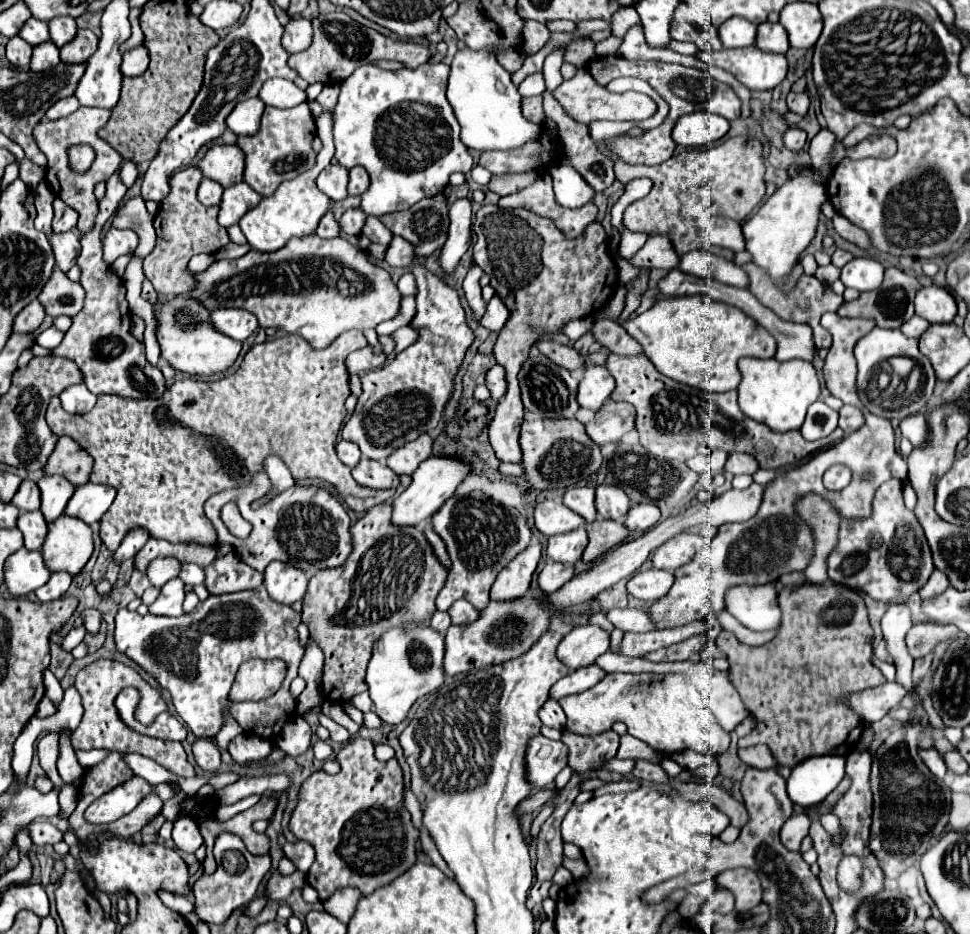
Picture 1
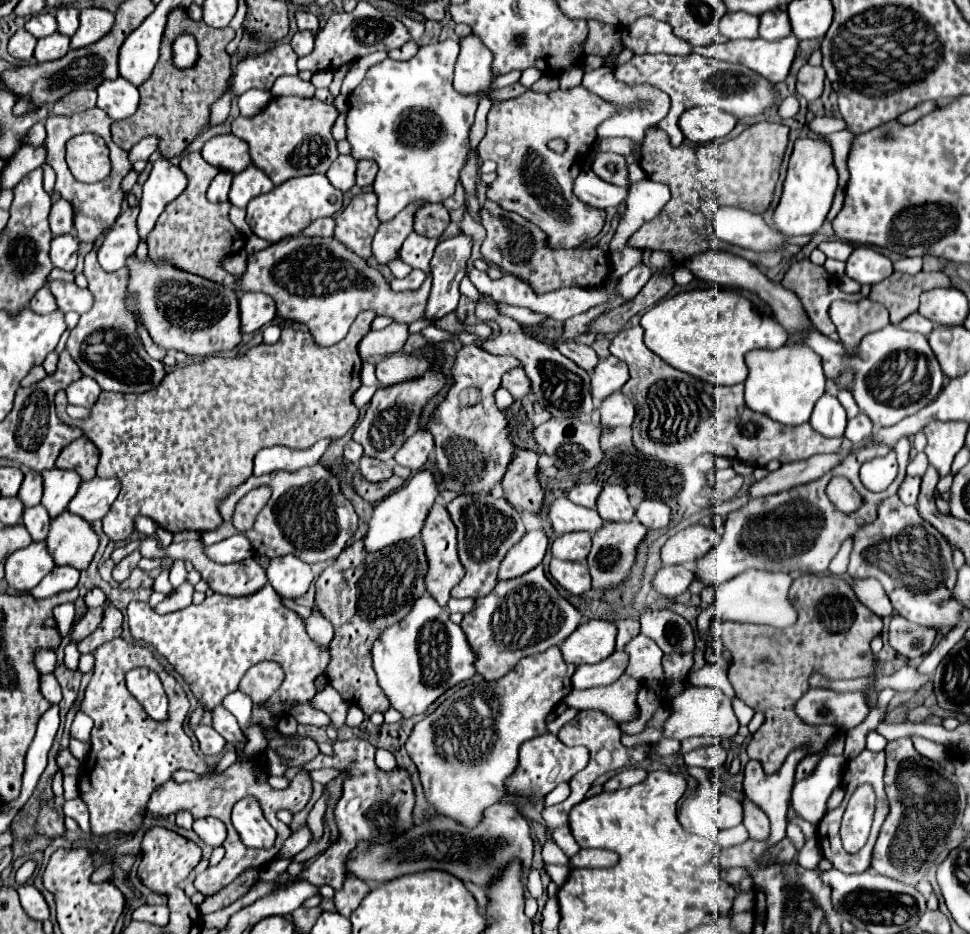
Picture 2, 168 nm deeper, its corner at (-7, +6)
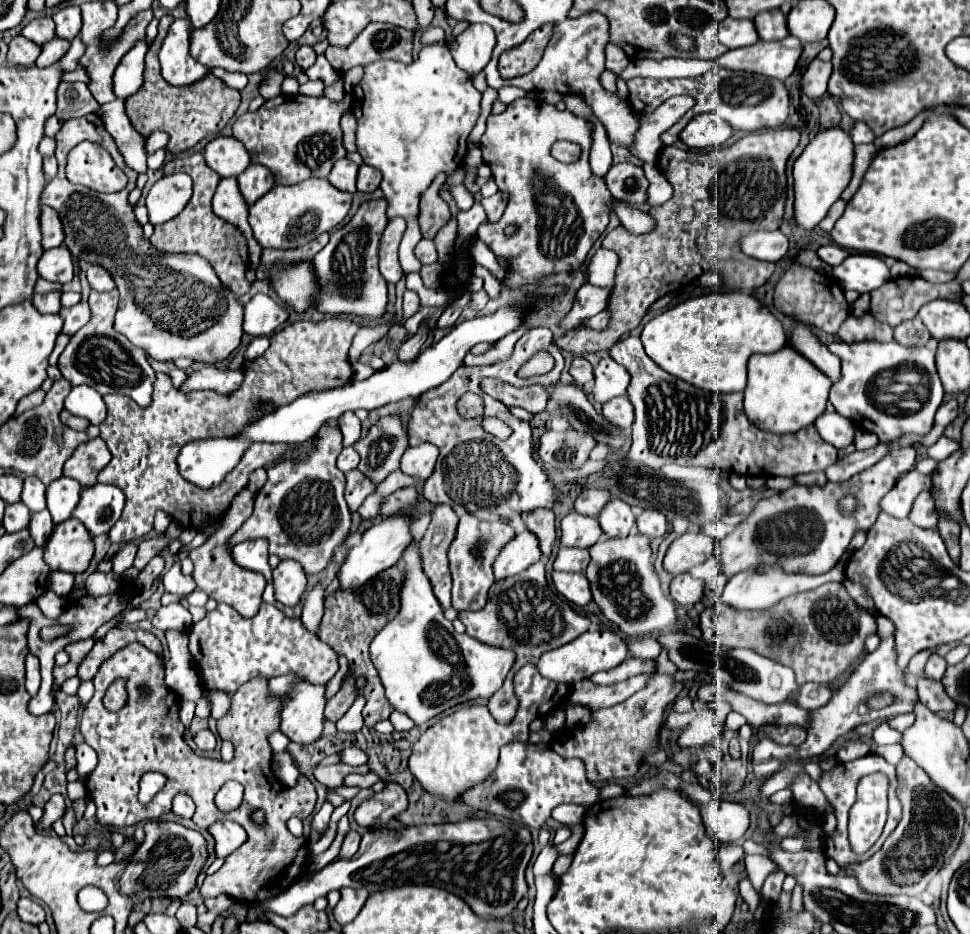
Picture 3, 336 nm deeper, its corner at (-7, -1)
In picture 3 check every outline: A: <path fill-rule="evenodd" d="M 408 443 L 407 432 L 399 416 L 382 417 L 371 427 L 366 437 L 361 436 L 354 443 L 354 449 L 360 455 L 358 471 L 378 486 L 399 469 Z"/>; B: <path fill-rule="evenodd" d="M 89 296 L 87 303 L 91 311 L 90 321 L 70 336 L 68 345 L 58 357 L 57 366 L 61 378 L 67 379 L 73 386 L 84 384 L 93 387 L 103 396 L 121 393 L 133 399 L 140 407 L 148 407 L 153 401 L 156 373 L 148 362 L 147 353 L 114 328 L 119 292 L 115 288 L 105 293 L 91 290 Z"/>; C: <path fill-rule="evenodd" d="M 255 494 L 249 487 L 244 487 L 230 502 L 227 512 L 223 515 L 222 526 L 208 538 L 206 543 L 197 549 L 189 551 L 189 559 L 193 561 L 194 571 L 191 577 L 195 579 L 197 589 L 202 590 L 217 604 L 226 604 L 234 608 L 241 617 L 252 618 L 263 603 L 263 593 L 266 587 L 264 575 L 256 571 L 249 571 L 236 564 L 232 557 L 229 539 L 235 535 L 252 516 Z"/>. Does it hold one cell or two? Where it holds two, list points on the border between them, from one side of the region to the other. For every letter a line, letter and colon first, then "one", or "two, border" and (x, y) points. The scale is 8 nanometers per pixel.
A: one
B: one
C: one

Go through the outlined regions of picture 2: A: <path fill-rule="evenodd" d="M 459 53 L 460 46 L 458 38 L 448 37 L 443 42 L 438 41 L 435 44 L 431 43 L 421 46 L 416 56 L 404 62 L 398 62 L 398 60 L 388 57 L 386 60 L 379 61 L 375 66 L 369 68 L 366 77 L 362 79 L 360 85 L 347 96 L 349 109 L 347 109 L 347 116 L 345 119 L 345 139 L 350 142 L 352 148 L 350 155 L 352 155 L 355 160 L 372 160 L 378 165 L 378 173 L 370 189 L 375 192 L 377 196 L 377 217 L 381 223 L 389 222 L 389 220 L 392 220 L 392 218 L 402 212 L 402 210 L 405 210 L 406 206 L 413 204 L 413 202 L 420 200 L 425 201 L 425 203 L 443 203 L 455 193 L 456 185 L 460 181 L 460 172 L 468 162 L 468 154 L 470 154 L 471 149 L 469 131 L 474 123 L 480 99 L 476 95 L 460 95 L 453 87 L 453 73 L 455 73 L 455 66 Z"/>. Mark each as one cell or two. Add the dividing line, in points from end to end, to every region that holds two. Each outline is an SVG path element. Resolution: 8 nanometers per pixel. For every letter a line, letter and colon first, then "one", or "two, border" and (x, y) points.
A: one

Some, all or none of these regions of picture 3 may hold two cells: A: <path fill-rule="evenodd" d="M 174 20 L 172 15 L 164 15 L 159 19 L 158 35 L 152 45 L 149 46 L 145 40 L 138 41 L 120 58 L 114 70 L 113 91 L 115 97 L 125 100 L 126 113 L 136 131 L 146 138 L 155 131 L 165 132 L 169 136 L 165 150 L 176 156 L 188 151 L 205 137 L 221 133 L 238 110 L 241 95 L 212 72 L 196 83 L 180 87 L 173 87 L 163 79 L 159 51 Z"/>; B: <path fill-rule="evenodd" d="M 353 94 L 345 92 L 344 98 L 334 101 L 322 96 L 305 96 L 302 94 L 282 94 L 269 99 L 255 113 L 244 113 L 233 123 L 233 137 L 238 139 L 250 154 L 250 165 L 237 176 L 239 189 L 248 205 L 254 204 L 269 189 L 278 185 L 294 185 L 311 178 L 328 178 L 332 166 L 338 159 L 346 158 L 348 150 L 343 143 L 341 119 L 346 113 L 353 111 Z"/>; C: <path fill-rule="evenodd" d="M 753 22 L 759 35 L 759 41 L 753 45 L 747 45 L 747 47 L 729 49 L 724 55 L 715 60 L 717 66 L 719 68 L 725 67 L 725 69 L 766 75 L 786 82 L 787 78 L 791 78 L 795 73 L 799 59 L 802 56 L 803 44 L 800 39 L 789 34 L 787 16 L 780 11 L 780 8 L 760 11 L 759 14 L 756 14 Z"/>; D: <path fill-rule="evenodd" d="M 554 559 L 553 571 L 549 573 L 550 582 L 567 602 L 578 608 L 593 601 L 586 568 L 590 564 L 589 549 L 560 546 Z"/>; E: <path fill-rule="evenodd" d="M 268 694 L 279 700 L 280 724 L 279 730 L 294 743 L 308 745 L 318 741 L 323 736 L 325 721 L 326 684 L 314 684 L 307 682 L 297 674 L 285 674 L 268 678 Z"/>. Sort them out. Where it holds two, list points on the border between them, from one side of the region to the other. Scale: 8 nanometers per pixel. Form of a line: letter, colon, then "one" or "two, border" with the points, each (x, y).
A: two, border (149, 46), (144, 57), (143, 82), (135, 93), (124, 99)
B: two, border (251, 162), (263, 164), (272, 174), (275, 183)
C: two, border (788, 34), (779, 40), (759, 40)
D: two, border (553, 570), (569, 571), (584, 572)
E: one

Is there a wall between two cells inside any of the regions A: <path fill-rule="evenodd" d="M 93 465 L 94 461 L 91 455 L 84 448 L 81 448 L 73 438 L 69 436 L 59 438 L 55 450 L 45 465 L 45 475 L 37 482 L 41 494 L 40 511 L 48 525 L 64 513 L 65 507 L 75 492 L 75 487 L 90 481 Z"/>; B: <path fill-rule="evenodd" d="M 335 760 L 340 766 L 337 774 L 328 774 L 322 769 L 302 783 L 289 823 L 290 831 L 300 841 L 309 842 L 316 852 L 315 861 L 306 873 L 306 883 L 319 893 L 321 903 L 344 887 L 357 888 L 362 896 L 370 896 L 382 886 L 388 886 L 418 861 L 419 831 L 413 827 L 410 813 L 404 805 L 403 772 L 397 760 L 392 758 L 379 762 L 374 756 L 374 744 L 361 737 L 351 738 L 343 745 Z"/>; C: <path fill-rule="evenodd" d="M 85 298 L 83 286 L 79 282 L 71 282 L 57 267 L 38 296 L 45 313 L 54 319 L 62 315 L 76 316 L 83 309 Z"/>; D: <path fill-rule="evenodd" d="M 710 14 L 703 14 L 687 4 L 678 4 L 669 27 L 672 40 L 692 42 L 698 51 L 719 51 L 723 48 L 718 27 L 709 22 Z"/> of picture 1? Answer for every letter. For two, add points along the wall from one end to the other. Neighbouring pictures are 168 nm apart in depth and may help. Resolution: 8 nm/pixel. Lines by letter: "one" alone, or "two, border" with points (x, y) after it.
A: two, border (45, 475), (58, 474), (76, 486)
B: one
C: one
D: one

